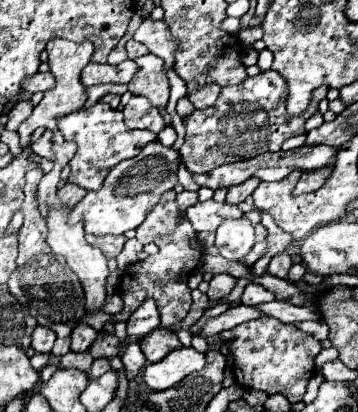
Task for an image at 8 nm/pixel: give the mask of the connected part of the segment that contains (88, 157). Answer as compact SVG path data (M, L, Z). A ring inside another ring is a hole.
M95 103L89 109L77 109L71 111L63 117L57 117L57 127L63 133L65 141L73 141L77 143L77 153L75 157L69 161L71 167L71 175L69 175L69 183L77 183L87 191L97 191L101 189L105 177L109 175L109 171L125 161L131 159L133 155L141 153L141 149L155 141L157 135L151 131L139 131L139 129L129 129L125 127L123 115L117 109L111 109L107 103Z

